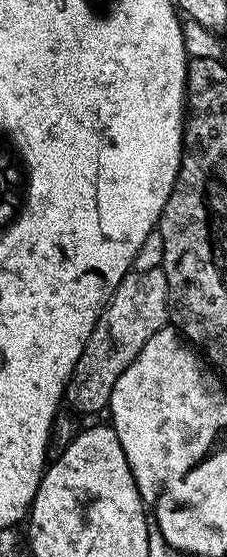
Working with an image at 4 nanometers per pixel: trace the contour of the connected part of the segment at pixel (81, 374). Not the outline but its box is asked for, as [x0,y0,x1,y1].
[64,269,169,414]

